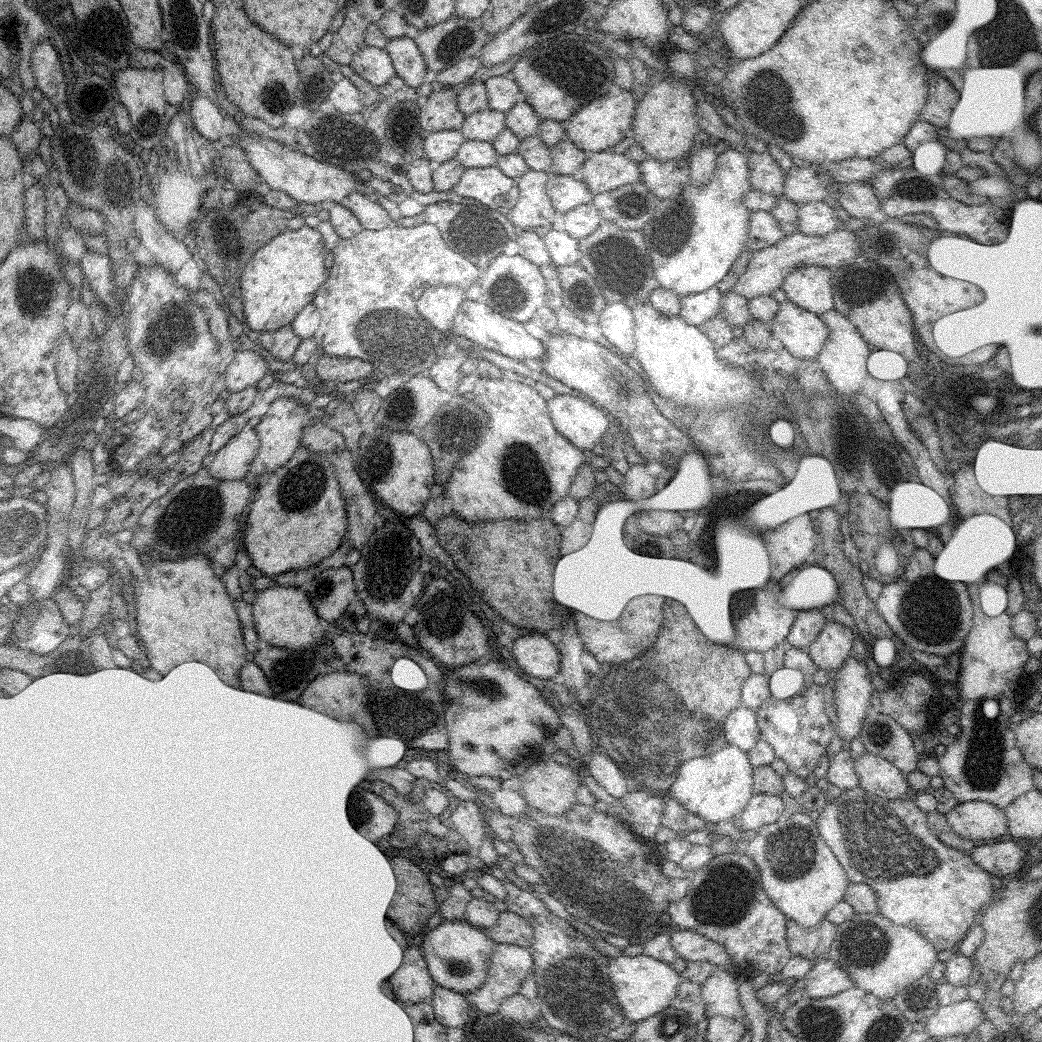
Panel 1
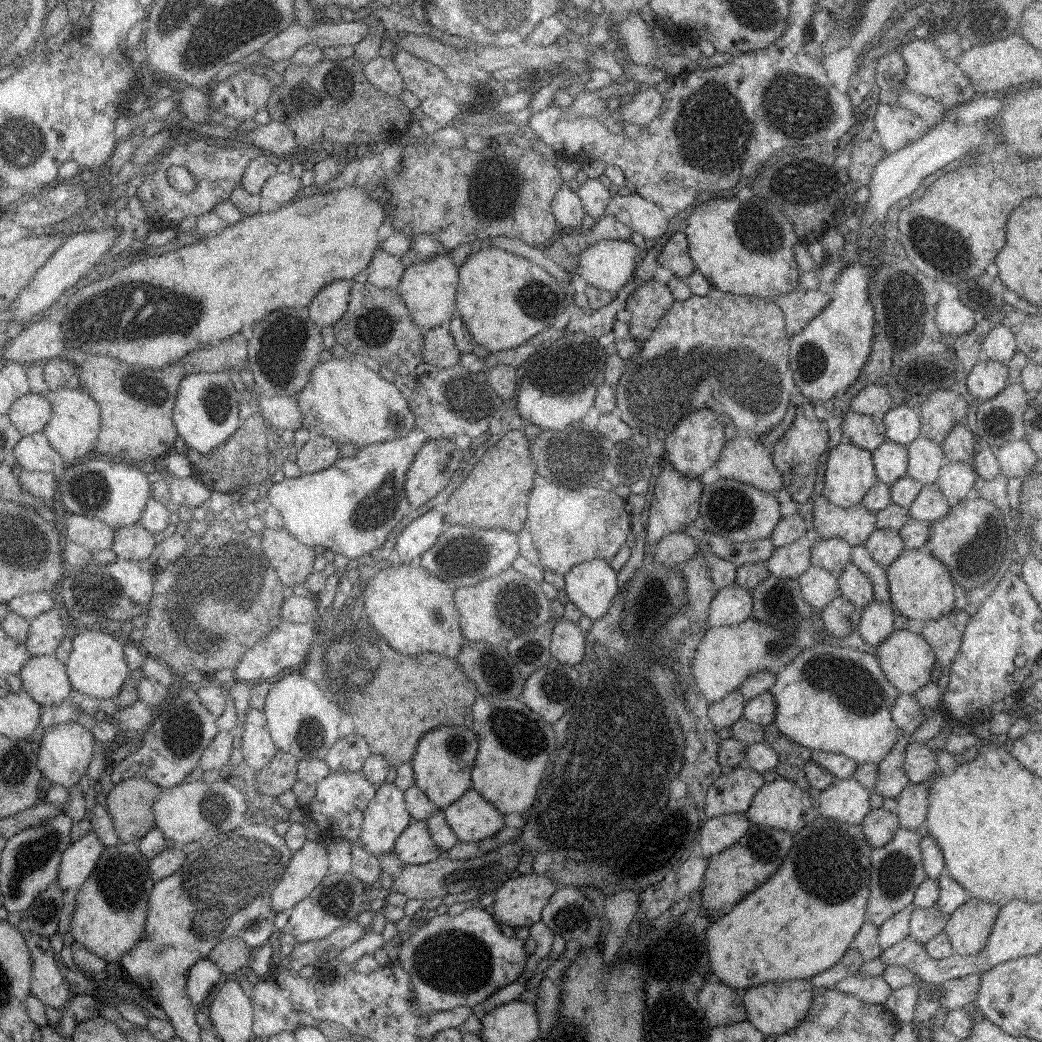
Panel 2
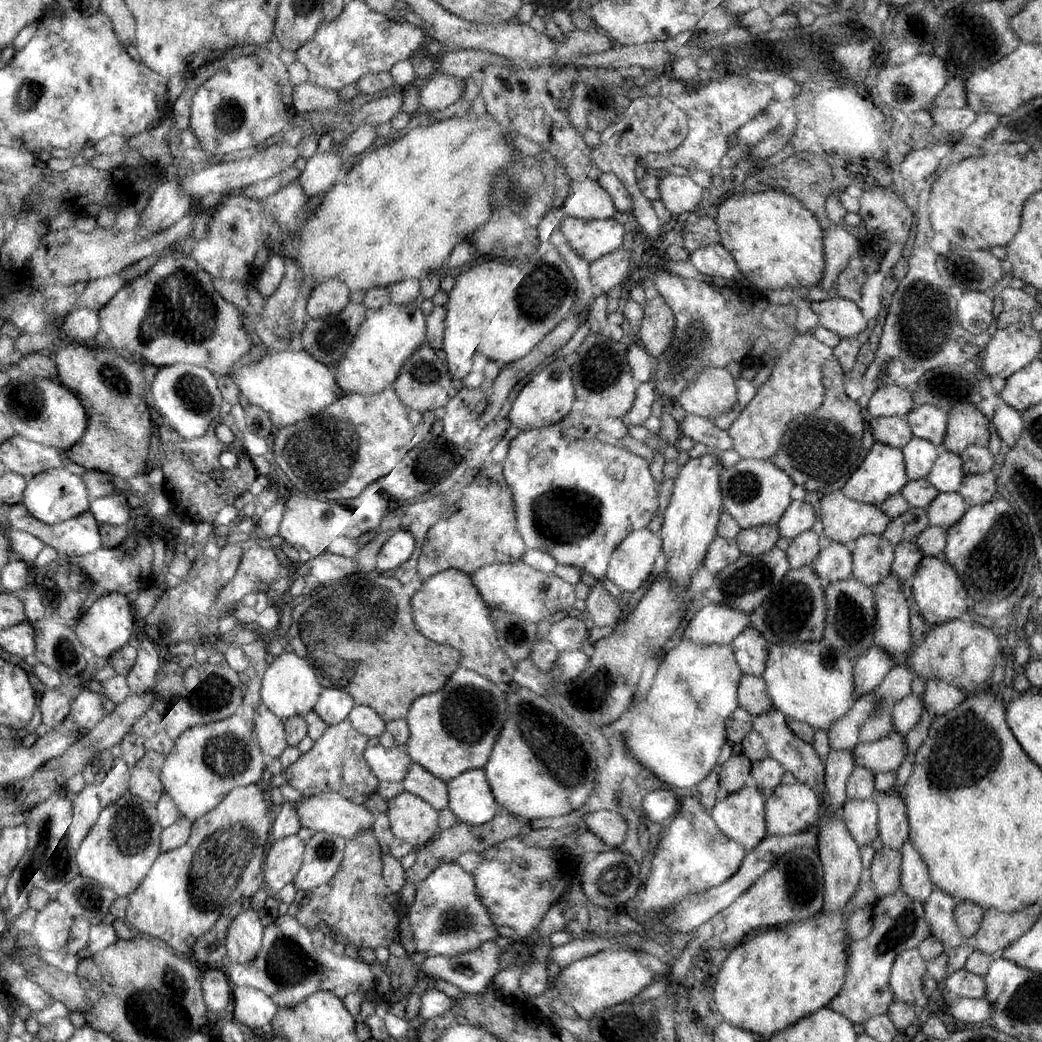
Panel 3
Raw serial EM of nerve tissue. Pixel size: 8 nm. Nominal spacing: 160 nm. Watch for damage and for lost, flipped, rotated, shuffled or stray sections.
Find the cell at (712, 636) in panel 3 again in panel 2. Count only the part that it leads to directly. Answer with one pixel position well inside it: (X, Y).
(734, 605)

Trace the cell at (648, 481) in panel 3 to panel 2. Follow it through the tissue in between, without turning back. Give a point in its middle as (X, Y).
(569, 527)

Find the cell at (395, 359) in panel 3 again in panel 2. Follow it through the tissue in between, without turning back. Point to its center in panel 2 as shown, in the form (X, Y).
(429, 288)

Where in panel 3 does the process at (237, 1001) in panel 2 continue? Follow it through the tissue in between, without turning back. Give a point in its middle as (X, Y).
(245, 938)

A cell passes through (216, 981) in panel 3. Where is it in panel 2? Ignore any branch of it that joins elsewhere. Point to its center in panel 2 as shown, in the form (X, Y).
(202, 977)

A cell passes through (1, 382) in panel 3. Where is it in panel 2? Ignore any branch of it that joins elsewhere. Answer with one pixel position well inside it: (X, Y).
(11, 384)

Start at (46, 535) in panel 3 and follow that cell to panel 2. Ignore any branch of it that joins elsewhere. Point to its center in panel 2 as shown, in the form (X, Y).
(91, 533)

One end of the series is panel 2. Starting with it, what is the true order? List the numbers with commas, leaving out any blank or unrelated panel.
2, 1, 3

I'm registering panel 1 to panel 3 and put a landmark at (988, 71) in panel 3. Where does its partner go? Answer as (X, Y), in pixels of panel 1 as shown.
(135, 37)

